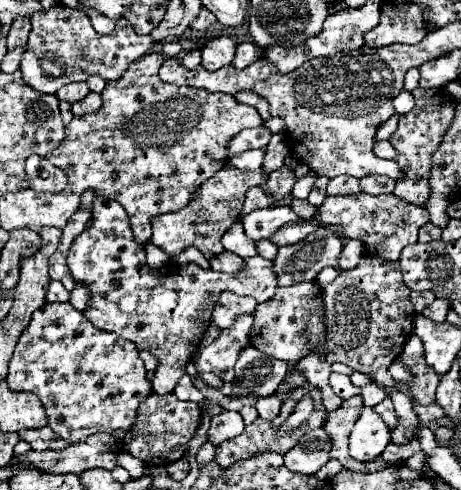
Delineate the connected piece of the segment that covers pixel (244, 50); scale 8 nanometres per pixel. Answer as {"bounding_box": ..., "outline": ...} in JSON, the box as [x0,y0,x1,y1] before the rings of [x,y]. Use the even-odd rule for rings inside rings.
{"bounding_box":[233,42,263,70],"outline":[[[243,42],[243,44],[237,46],[237,54],[235,54],[233,66],[239,68],[239,70],[243,70],[243,68],[247,68],[249,64],[253,64],[255,60],[259,60],[261,56],[263,56],[263,50],[261,50],[257,44],[253,44],[253,42]]]}

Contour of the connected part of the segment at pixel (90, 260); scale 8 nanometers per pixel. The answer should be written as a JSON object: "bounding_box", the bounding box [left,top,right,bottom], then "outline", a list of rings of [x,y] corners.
{"bounding_box":[67,198,277,394],"outline":[[[95,198],[93,200],[93,224],[85,228],[73,242],[71,252],[67,256],[67,264],[71,270],[71,276],[77,282],[83,282],[91,290],[91,304],[85,308],[87,320],[95,324],[101,330],[115,332],[117,336],[131,340],[137,344],[139,350],[151,352],[157,360],[159,366],[155,370],[153,378],[153,390],[157,394],[171,394],[175,384],[185,376],[185,366],[193,360],[193,356],[199,350],[199,342],[203,332],[211,324],[211,312],[215,308],[215,302],[219,300],[219,294],[225,290],[231,290],[239,296],[251,296],[257,302],[265,302],[277,292],[277,276],[273,274],[273,262],[265,260],[261,256],[253,256],[247,262],[247,272],[241,272],[239,276],[227,276],[223,272],[213,272],[213,270],[203,270],[197,264],[187,264],[187,266],[170,265],[167,268],[167,275],[164,276],[164,266],[159,270],[149,270],[145,262],[145,250],[141,244],[135,242],[131,236],[131,226],[127,220],[127,212],[123,212],[123,206],[115,200],[107,198]]]}

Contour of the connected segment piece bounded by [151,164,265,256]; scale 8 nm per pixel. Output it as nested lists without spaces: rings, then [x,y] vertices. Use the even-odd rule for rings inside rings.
[[[225,164],[211,180],[201,184],[201,194],[191,204],[187,204],[179,212],[157,216],[157,220],[153,222],[151,242],[169,256],[177,256],[179,252],[183,252],[189,246],[195,246],[205,256],[207,254],[217,256],[217,254],[225,252],[225,248],[221,244],[221,236],[235,222],[235,216],[239,214],[239,208],[243,206],[245,192],[251,186],[261,184],[263,176],[265,176],[263,168],[259,168],[255,172],[243,172],[243,170],[237,170],[231,164]]]

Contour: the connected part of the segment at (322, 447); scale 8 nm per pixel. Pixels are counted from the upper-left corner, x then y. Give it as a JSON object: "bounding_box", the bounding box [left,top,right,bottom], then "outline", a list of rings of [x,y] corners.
{"bounding_box":[283,428,331,474],"outline":[[[317,428],[315,432],[307,432],[299,438],[299,442],[283,456],[285,466],[291,472],[315,474],[329,460],[331,440],[327,440],[327,432]]]}

